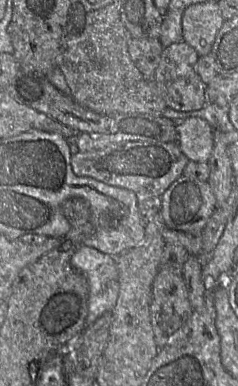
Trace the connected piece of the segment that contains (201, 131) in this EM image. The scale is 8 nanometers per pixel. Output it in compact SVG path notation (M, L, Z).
M190 117L177 123L176 132L181 151L190 162L208 163L214 146L214 129L208 121Z

